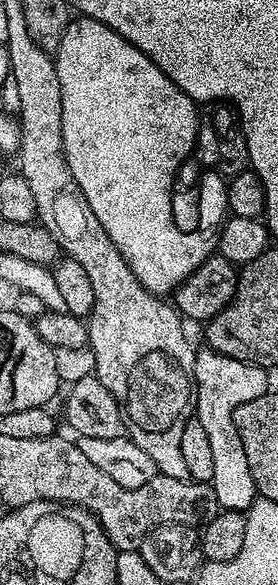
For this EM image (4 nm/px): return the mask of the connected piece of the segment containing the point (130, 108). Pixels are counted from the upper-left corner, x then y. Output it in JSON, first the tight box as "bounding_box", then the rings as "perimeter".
{"bounding_box":[55,16,229,295],"perimeter":[[[77,16],[70,21],[68,28],[63,32],[63,40],[55,52],[55,61],[57,63],[57,75],[59,76],[59,92],[63,100],[61,128],[63,130],[63,152],[65,153],[67,168],[71,172],[75,184],[79,184],[87,204],[91,204],[91,212],[95,212],[99,224],[103,224],[103,232],[107,232],[107,236],[111,236],[115,248],[119,248],[119,252],[123,256],[123,260],[127,260],[131,272],[135,272],[139,284],[143,284],[143,288],[147,288],[155,295],[172,295],[179,283],[187,276],[191,276],[191,272],[195,272],[195,268],[199,268],[199,264],[207,261],[216,251],[216,237],[221,227],[225,225],[225,219],[229,214],[229,191],[226,179],[222,175],[205,172],[202,173],[203,176],[201,178],[201,211],[197,214],[197,227],[194,230],[180,230],[173,223],[173,177],[176,176],[177,169],[181,166],[181,161],[188,154],[190,157],[197,145],[198,103],[187,97],[148,56],[143,52],[139,52],[139,48],[135,48],[126,38],[119,36],[117,31],[107,28],[107,24],[103,24],[94,18]]]}

